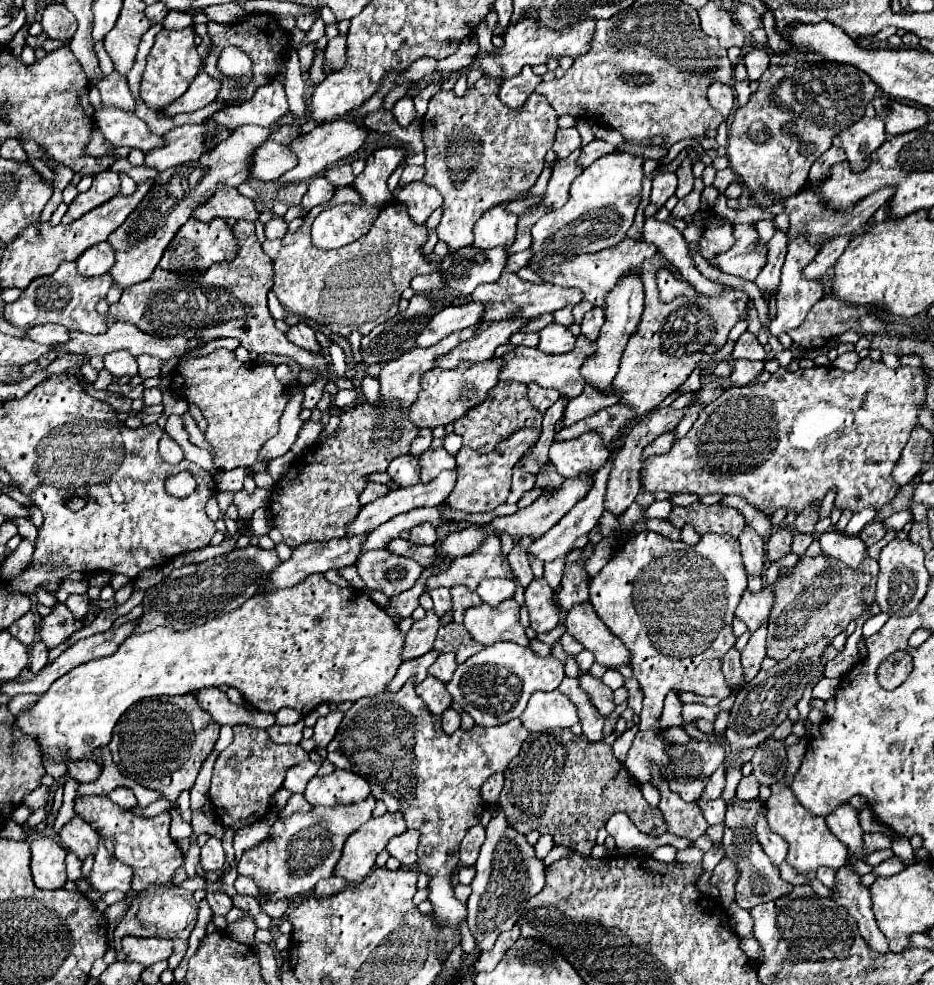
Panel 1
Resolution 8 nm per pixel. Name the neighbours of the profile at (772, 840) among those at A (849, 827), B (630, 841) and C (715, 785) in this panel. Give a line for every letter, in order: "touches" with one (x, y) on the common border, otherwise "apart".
A: apart
B: apart
C: apart

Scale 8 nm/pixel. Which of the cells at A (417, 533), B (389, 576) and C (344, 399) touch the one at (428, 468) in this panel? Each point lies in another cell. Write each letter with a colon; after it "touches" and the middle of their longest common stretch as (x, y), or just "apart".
A: apart
B: apart
C: apart

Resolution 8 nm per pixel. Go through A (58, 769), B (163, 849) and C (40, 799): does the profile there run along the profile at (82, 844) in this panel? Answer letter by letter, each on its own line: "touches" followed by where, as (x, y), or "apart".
A: apart
B: touches (88, 823)
C: apart

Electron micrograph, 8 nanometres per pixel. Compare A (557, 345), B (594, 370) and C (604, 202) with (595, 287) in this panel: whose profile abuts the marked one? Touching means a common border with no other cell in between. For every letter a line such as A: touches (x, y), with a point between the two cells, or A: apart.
A: apart
B: touches (616, 283)
C: touches (578, 255)

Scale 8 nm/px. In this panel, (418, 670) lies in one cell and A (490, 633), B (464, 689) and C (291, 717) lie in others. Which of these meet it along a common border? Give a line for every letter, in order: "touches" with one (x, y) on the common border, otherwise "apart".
A: apart
B: apart
C: apart

